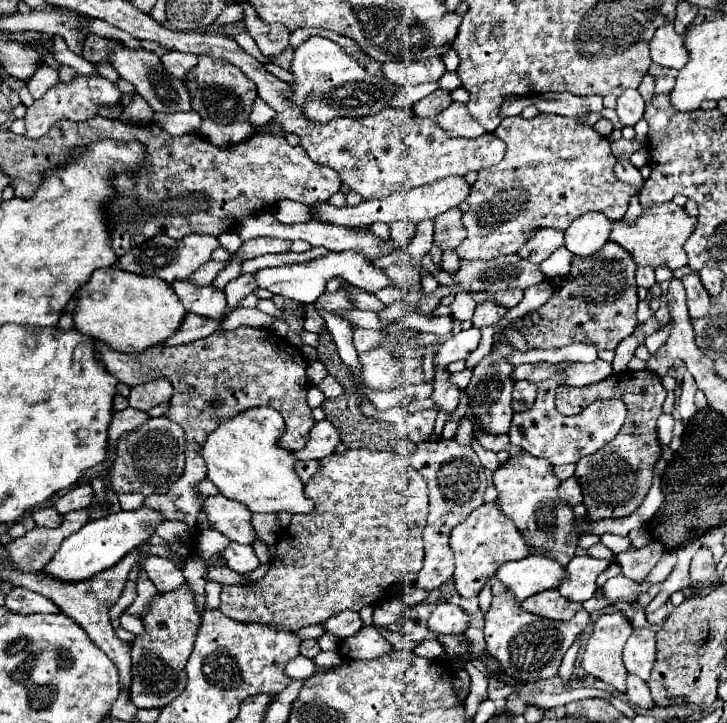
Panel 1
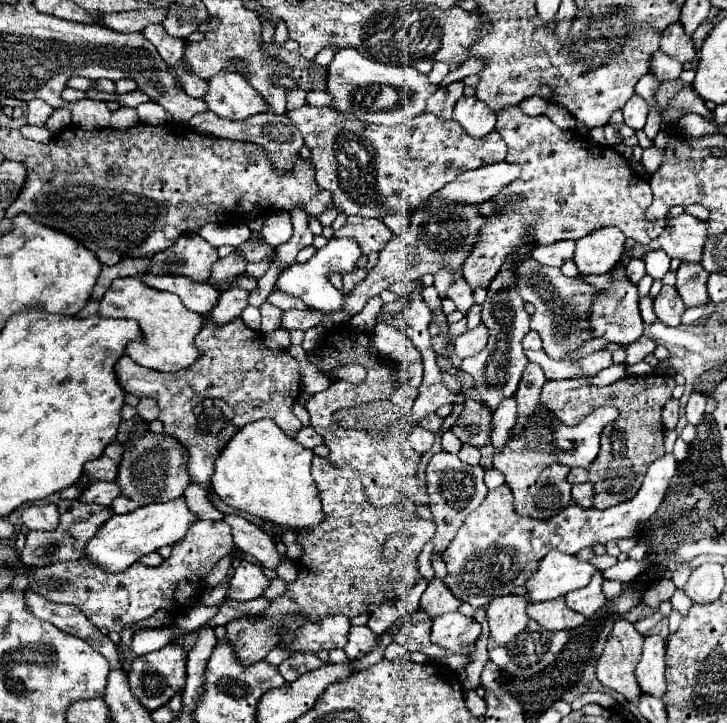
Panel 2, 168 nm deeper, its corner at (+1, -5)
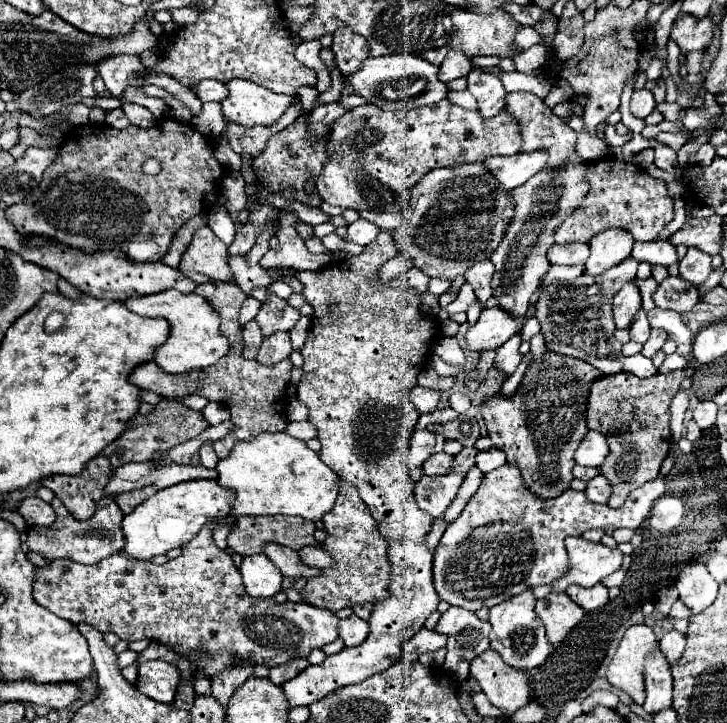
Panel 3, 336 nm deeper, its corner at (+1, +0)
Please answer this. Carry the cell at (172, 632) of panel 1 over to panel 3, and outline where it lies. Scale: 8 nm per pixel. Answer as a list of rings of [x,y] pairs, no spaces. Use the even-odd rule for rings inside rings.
[[[146,661],[138,667],[136,689],[160,703],[172,703],[176,687],[180,683],[180,671],[166,661]]]

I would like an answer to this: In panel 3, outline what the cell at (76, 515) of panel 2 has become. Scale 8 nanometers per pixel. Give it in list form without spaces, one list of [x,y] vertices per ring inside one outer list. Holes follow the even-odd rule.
[[[104,497],[98,503],[96,515],[88,521],[72,519],[72,515],[68,515],[68,509],[64,509],[60,499],[54,499],[50,505],[56,511],[54,523],[58,523],[58,527],[30,527],[28,539],[26,539],[30,551],[44,555],[48,561],[70,559],[76,563],[92,565],[92,563],[98,563],[124,549],[124,533],[122,533],[124,513],[120,511],[120,507],[116,505],[116,501],[112,497]]]

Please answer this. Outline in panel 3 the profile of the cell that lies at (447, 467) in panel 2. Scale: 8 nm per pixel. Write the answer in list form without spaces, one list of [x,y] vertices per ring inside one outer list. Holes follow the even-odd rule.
[[[434,453],[424,465],[422,465],[422,471],[424,475],[434,476],[434,475],[444,475],[450,471],[452,467],[452,455],[446,455],[446,453]]]

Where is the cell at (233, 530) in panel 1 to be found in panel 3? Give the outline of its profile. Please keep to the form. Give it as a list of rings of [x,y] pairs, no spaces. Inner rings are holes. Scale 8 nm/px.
[[[268,547],[268,551],[264,551],[266,557],[280,569],[280,573],[288,579],[298,579],[298,577],[304,577],[304,579],[310,579],[310,577],[316,577],[320,575],[320,569],[318,567],[308,567],[300,555],[288,547]]]

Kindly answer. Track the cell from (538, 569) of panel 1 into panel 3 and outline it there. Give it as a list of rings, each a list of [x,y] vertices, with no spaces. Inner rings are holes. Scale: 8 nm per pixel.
[[[568,537],[566,551],[572,563],[572,571],[552,583],[552,591],[564,591],[568,585],[578,583],[582,587],[592,587],[600,583],[606,575],[620,569],[624,553],[616,547],[610,549],[602,543],[586,541],[584,537]]]

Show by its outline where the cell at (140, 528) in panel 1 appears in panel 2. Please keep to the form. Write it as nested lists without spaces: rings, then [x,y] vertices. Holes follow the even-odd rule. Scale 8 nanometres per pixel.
[[[184,496],[164,504],[148,504],[132,514],[114,514],[94,538],[90,538],[84,546],[84,556],[88,562],[96,564],[106,572],[120,572],[132,566],[140,556],[156,552],[162,546],[176,544],[188,530],[188,526],[196,520],[196,516],[188,510]]]

